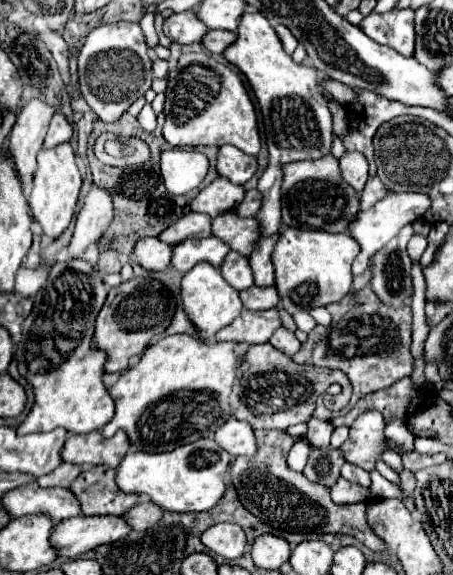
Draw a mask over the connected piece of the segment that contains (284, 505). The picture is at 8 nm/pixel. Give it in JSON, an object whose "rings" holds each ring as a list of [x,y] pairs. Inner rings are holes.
{"rings":[[[256,430],[256,454],[254,456],[236,456],[228,464],[228,484],[232,484],[238,492],[242,506],[260,518],[264,524],[282,530],[282,532],[314,532],[314,534],[350,534],[358,538],[370,550],[386,550],[386,544],[370,532],[366,524],[366,504],[334,504],[330,498],[330,490],[322,488],[322,484],[314,484],[306,480],[302,472],[294,472],[288,468],[286,458],[288,450],[294,444],[294,438],[284,432],[266,432]]]}

